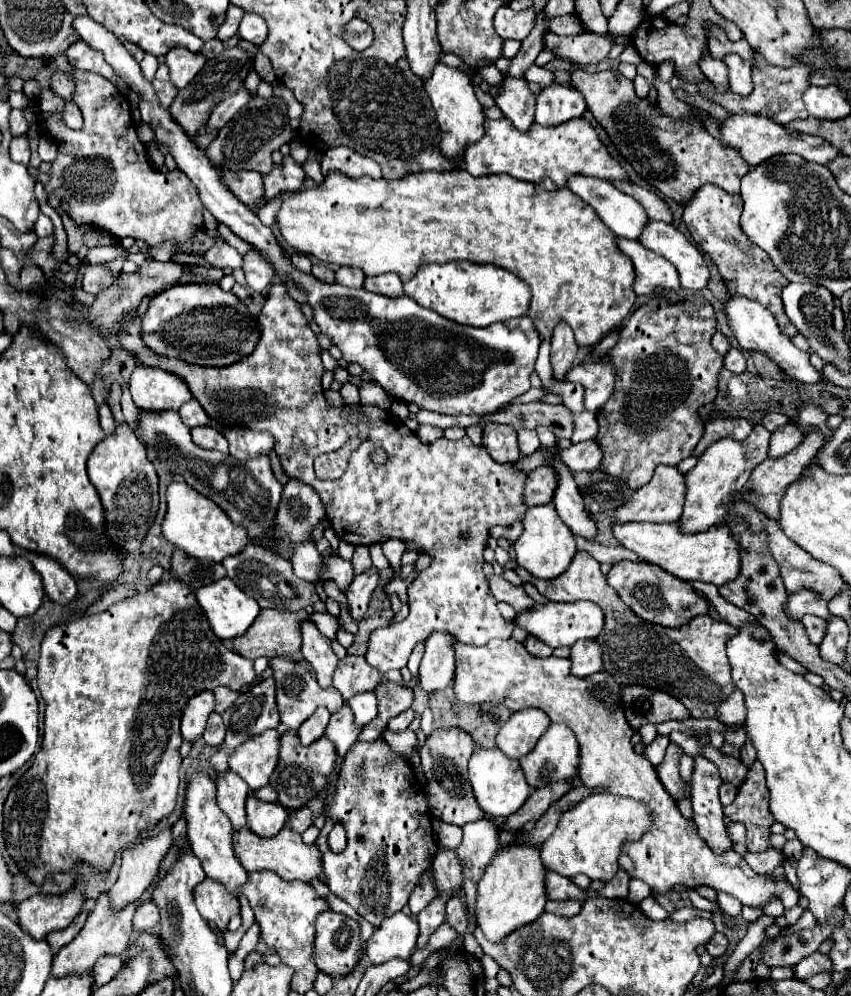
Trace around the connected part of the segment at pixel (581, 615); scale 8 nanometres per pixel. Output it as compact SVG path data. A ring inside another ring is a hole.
M577 600L567 604L547 602L547 604L535 604L533 610L521 616L515 616L513 622L553 648L559 648L559 646L571 648L577 640L595 640L601 634L601 628L605 624L605 614L601 612L601 608L597 608L597 604L589 600Z

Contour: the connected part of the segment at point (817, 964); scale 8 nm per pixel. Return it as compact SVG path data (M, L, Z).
M813 952L811 956L807 956L805 960L801 960L793 970L795 970L795 976L797 978L811 978L819 972L829 972L831 970L831 960L827 954L821 954L821 952Z

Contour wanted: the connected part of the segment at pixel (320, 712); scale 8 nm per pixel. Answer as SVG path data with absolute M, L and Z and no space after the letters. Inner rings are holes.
M317 708L317 712L313 712L313 716L309 716L301 728L297 730L299 734L299 740L303 746L309 746L313 744L315 740L319 740L327 728L327 722L329 722L329 710L327 708Z

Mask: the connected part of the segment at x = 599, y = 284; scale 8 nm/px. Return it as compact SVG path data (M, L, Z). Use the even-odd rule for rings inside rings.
M455 168L453 172L417 172L417 174L409 174L409 176L401 178L401 180L383 180L383 178L381 180L373 180L369 176L361 176L357 180L349 180L341 172L329 172L325 176L325 180L317 188L309 188L309 190L301 190L301 192L287 192L287 194L283 192L281 200L283 202L281 202L281 208L277 212L277 224L279 224L281 236L297 252L313 254L321 262L327 262L327 264L357 266L367 276L379 276L379 274L387 274L387 272L397 272L403 282L411 280L421 264L431 264L431 262L443 264L443 262L451 262L451 260L469 260L469 262L477 262L477 264L497 264L497 266L517 274L521 280L525 280L531 286L533 298L531 298L531 306L529 306L529 318L537 326L541 338L551 338L551 332L557 326L557 322L565 320L573 328L575 340L577 340L579 346L593 346L605 334L613 332L629 316L629 312L633 310L635 298L637 298L635 292L633 292L635 272L633 272L631 260L625 258L617 250L613 232L599 220L599 216L593 212L593 208L589 208L589 204L585 204L569 188L553 188L553 184L549 184L549 180L543 180L541 184L529 184L529 182L523 182L523 180L513 180L513 176L505 176L505 174L475 178L475 176L471 176L463 168Z

